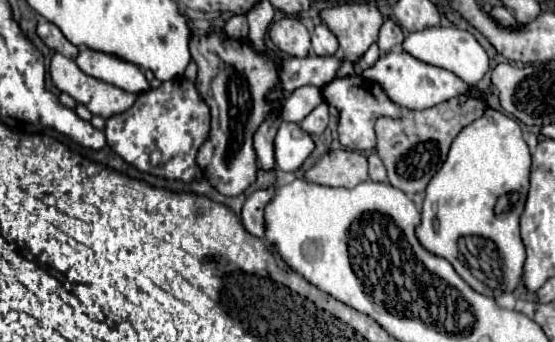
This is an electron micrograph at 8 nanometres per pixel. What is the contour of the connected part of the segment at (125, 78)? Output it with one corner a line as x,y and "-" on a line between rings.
84,49
76,57
76,63
90,77
96,77
110,85
126,89
128,93
138,95
138,93
144,93
150,89
150,83
146,81
142,69
116,55
94,51
94,49

